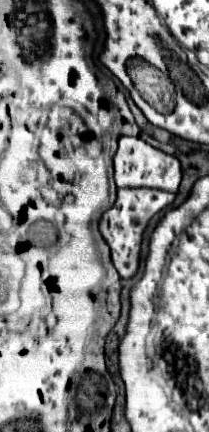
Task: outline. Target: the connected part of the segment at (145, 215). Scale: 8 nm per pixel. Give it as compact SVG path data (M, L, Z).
M118 189L118 197L112 209L108 209L102 217L100 217L100 233L104 237L104 241L110 247L112 253L112 263L116 267L116 271L120 273L120 277L134 277L140 265L140 243L142 243L142 233L148 225L148 221L162 211L164 207L168 207L174 201L174 193L166 193L166 191L158 191L158 189Z

